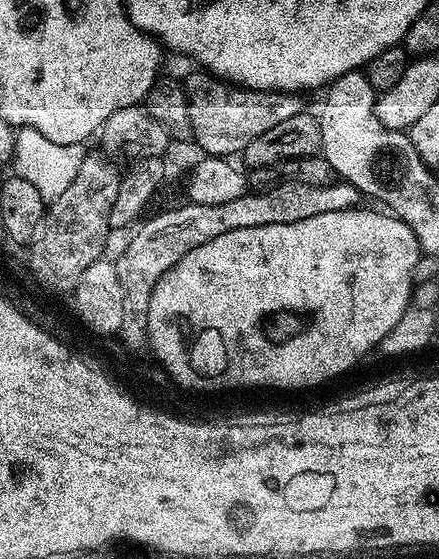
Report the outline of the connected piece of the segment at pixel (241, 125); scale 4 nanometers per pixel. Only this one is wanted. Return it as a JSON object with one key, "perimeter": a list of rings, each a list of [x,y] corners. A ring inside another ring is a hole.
{"perimeter":[[[194,69],[184,79],[187,97],[188,121],[191,123],[193,142],[210,157],[237,156],[256,137],[268,133],[276,125],[296,117],[304,110],[303,96],[293,91],[253,91],[218,79],[209,71]]]}

